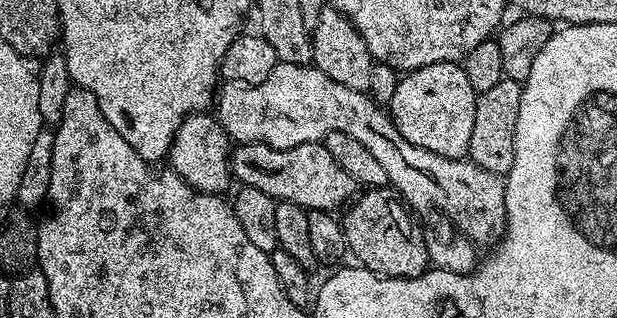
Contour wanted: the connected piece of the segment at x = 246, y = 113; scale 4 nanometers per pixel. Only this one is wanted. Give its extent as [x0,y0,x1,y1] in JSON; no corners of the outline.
[215,62,505,244]

